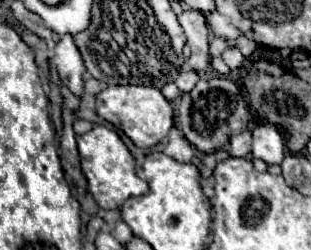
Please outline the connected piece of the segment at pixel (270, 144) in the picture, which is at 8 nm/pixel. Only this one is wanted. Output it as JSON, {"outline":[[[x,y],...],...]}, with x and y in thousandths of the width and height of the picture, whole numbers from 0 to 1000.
{"outline":[[[833,500],[814,516],[814,628],[846,636],[859,660],[916,636],[916,564],[884,500]]]}

